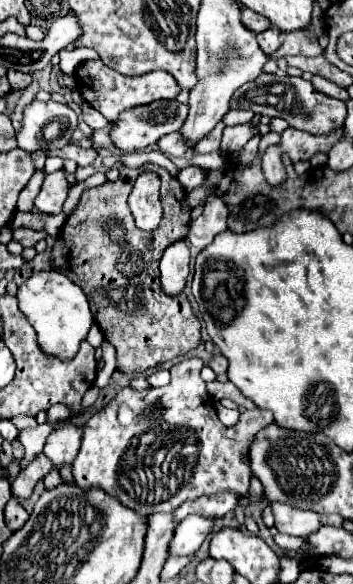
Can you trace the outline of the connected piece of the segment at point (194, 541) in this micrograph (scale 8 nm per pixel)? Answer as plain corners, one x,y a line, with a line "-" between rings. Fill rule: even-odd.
188,516
176,528
176,534
170,544
170,556
188,556
194,554
202,542
212,534
214,518
208,516

